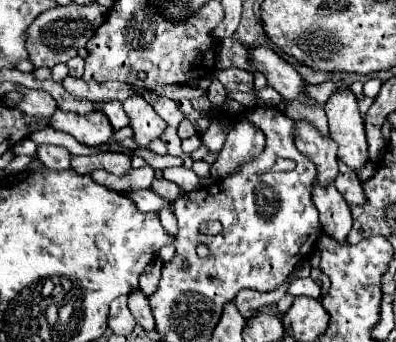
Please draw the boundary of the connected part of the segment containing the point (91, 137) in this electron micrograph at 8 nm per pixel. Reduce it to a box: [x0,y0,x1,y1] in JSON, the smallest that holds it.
[49,109,113,147]

